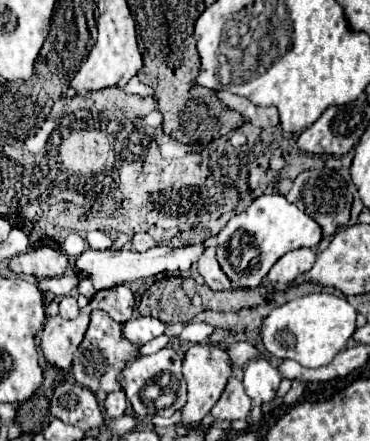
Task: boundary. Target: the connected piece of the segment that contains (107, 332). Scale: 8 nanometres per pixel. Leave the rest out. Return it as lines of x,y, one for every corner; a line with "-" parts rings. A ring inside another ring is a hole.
93,311
91,313
91,325
85,333
85,339
83,343
79,345
75,357
73,357
73,365
71,365
71,371
77,379
79,385
91,389
91,391
97,391
97,389
107,389
107,391
115,391
119,385
115,381
117,373
137,355
137,345
129,343
125,337
123,337
123,331
121,331
121,325
115,323
105,311

